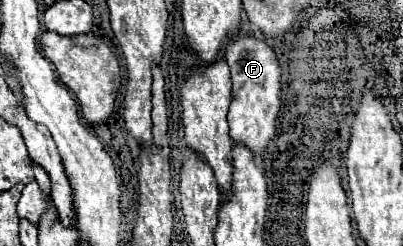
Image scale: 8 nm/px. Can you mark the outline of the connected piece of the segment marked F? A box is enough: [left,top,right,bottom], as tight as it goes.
[226,33,280,159]

